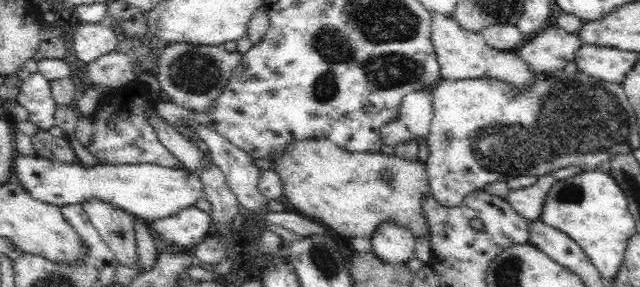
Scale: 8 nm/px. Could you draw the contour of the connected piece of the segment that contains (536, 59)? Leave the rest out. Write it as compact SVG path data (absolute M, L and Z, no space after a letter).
M550 26L540 31L516 53L536 74L555 73L573 62L576 51L581 47L579 36Z

